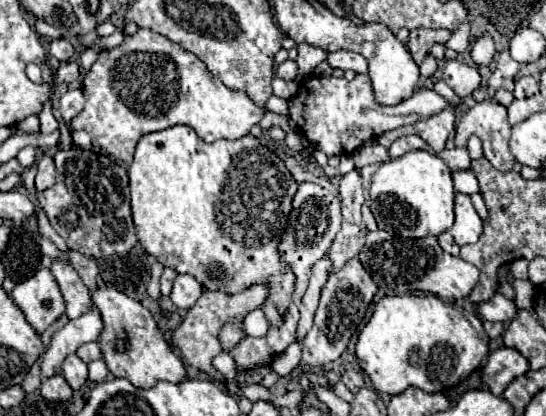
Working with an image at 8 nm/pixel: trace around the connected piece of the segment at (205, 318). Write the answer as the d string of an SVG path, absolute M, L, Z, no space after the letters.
M252 286L240 294L234 294L234 296L226 296L222 292L210 292L210 290L204 290L202 296L198 298L198 302L188 310L184 322L174 330L172 334L172 344L178 346L178 350L182 352L182 356L186 358L186 362L210 376L214 376L216 380L224 380L222 374L218 374L210 362L216 354L222 352L220 348L220 342L218 342L218 330L220 326L228 324L228 322L236 322L236 320L242 320L248 312L252 312L254 308L258 308L264 300L266 300L268 292L264 286Z

